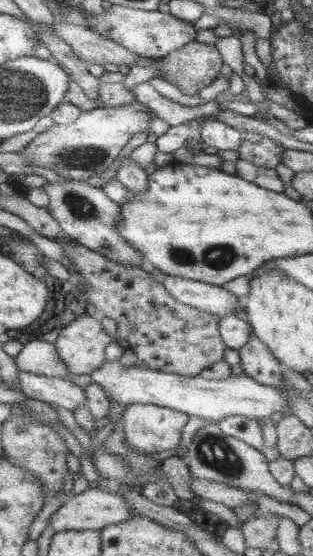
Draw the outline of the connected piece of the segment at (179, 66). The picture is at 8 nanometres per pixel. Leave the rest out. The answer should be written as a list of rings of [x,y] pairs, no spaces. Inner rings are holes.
[[[193,40],[160,62],[160,77],[175,84],[184,94],[196,96],[221,74],[223,56],[215,45]]]

